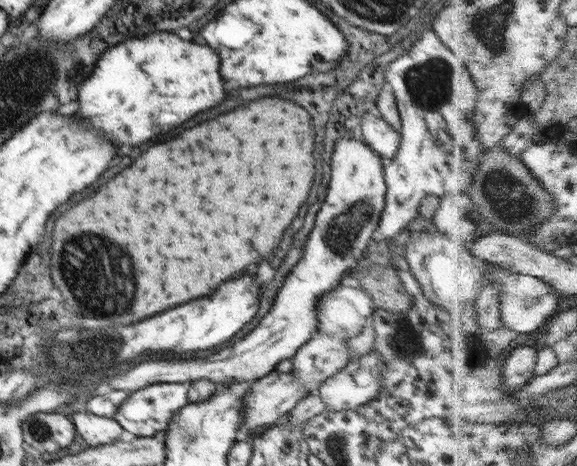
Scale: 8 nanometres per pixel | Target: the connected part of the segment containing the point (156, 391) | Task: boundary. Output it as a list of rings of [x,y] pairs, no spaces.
[[[156,383],[146,389],[138,389],[138,393],[130,395],[122,402],[115,413],[115,420],[137,437],[152,437],[158,431],[165,431],[171,419],[184,408],[188,402],[189,383]]]

